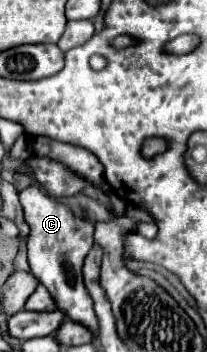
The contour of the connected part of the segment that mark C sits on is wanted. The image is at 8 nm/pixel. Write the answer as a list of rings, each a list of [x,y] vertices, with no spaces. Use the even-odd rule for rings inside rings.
[[[30,185],[20,191],[20,203],[24,207],[26,223],[30,225],[28,235],[28,263],[30,271],[40,279],[42,285],[52,293],[58,303],[58,309],[66,311],[66,317],[90,327],[94,333],[98,321],[92,309],[92,299],[84,287],[82,263],[94,243],[94,225],[82,217],[76,217],[72,209],[50,197],[40,185]]]

